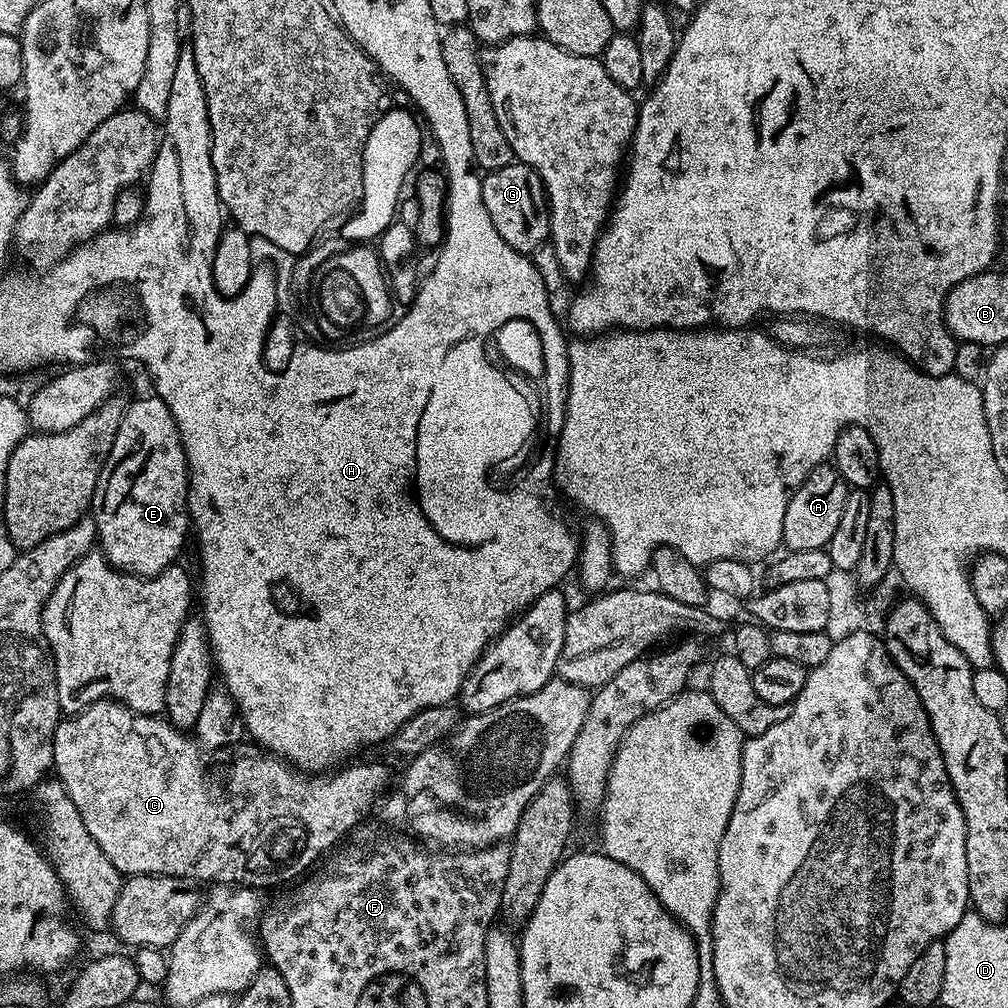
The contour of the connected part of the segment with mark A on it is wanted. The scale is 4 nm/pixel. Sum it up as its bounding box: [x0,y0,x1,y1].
[782,462,849,552]

